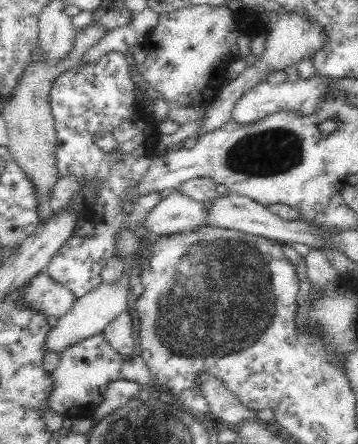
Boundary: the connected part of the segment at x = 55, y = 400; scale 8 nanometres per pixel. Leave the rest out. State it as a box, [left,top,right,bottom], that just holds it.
[47,333,153,421]

